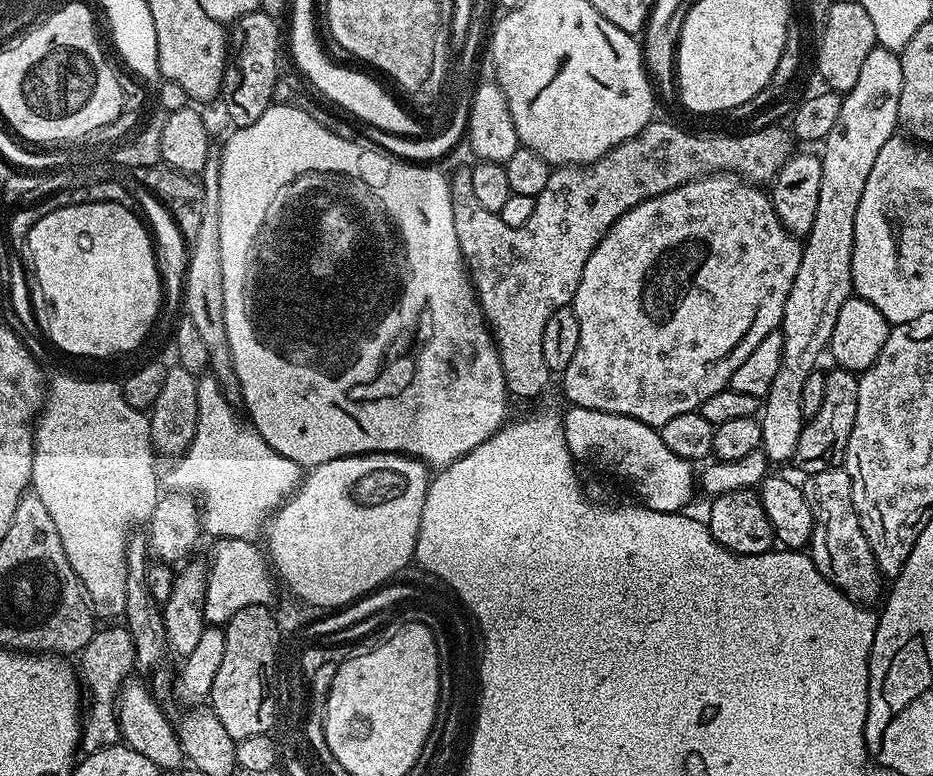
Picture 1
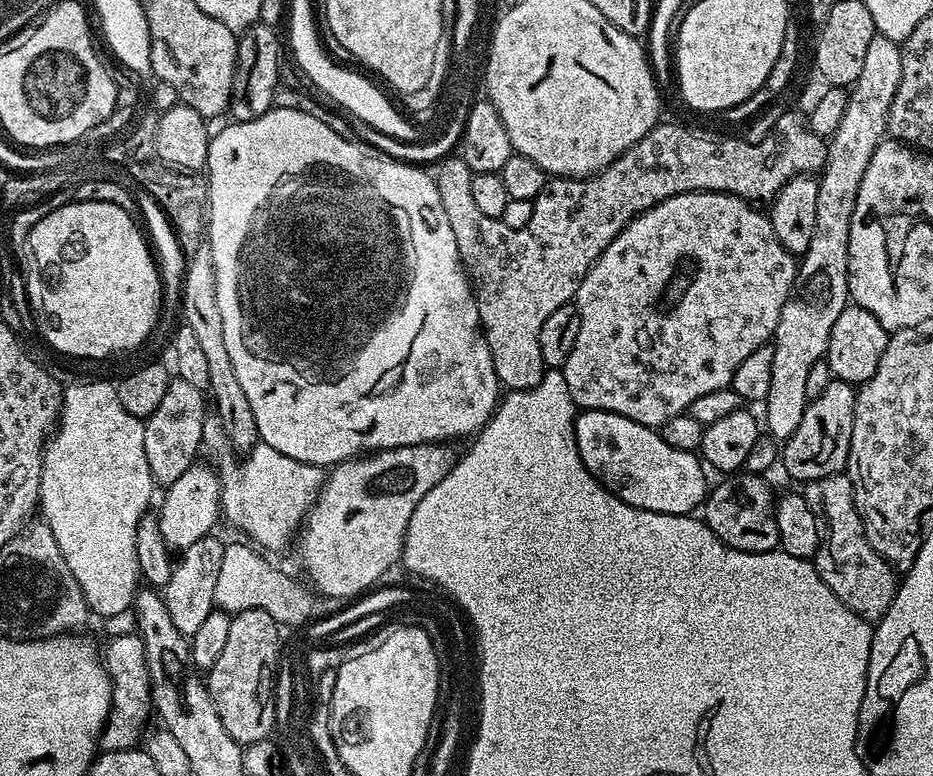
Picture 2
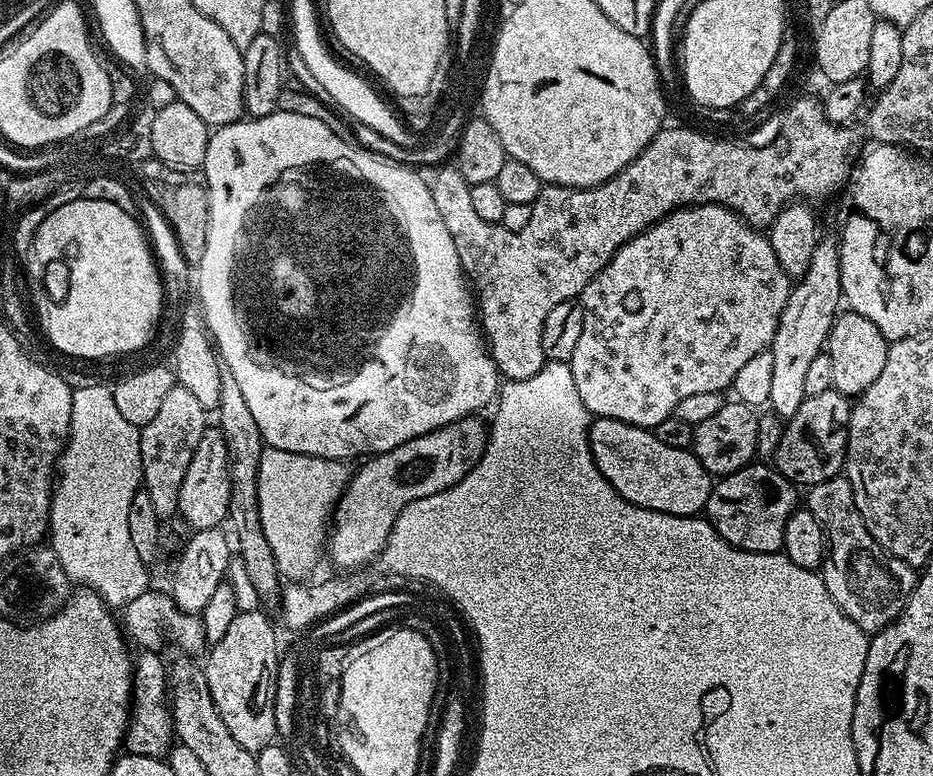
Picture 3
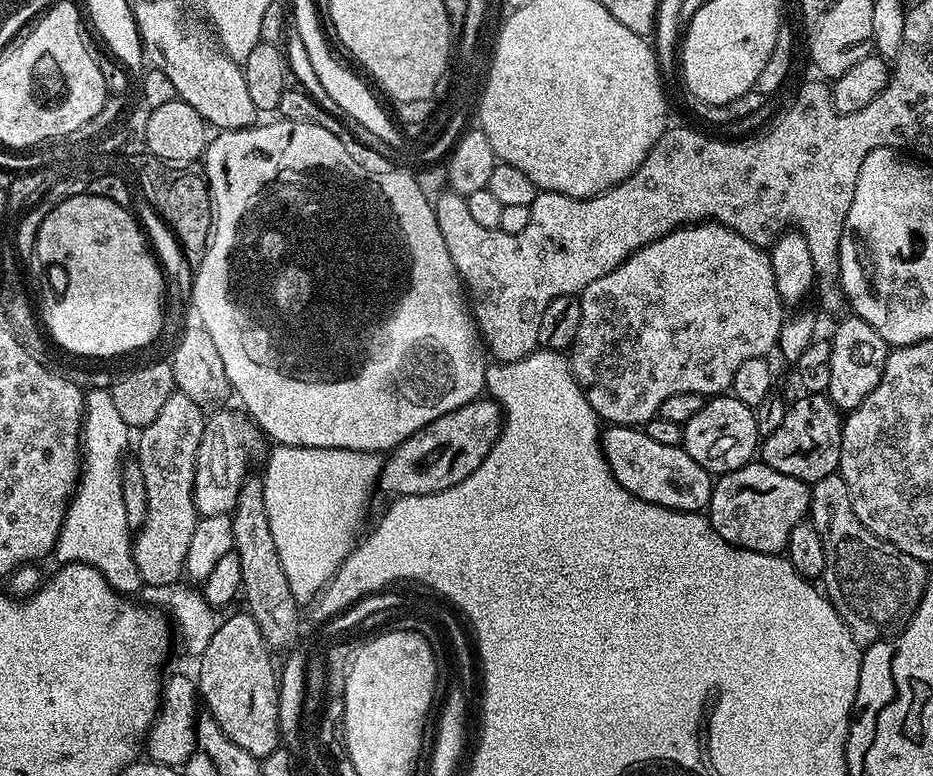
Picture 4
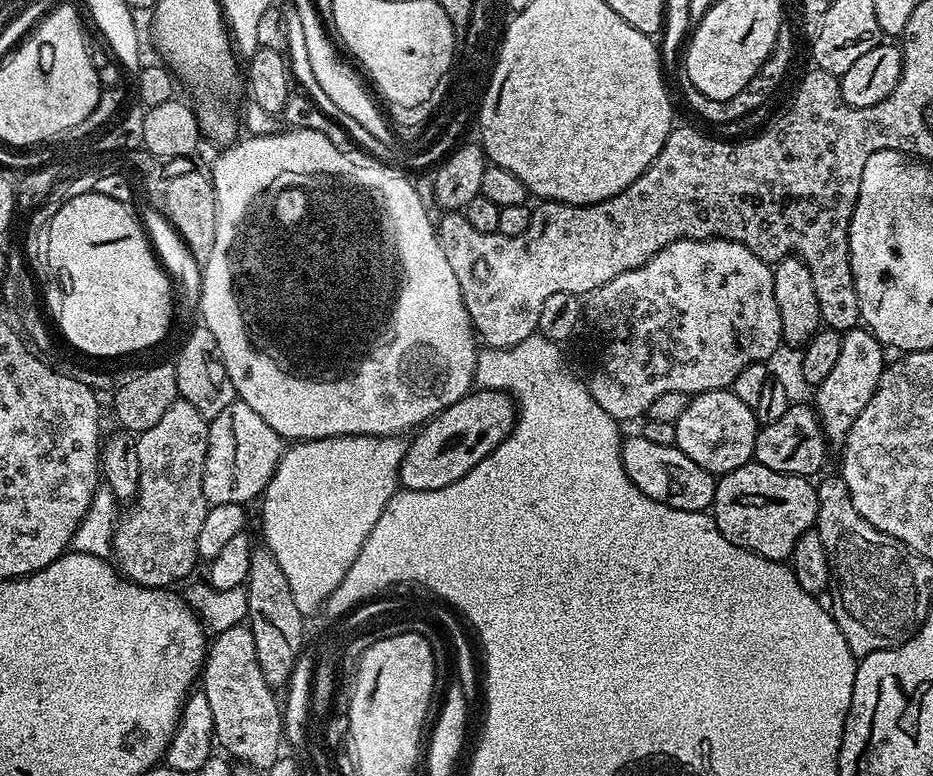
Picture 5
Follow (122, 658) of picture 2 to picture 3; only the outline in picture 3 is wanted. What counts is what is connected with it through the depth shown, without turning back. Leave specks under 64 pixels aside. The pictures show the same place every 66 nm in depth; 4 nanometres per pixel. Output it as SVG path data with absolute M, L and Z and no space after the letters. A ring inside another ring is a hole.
M156 652L135 653L132 666L132 711L126 733L126 748L133 756L169 755L174 744L169 677L165 661Z

